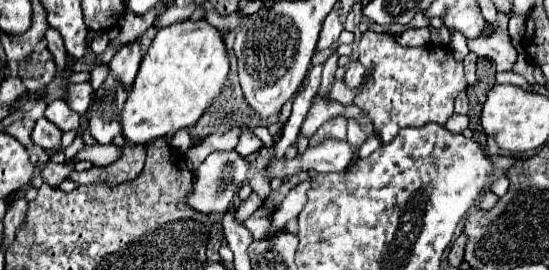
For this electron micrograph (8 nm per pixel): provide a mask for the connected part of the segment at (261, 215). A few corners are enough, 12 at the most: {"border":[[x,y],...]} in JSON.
{"border":[[266,208],[244,222],[256,240],[270,228],[270,212]]}

